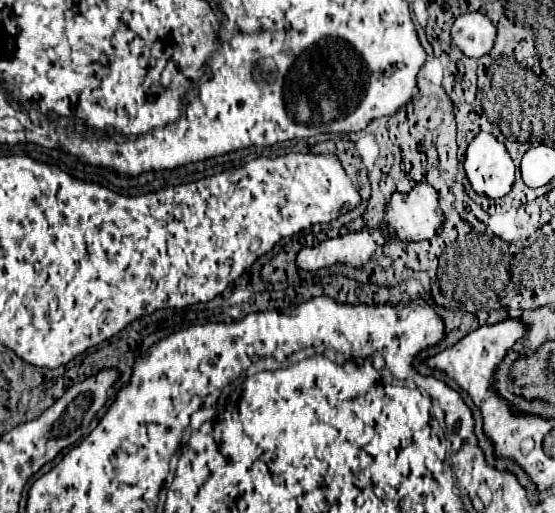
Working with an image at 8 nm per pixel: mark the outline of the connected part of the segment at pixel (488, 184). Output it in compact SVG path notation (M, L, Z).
M480 132L468 144L464 168L472 188L488 198L502 198L514 184L514 162L506 146L488 132Z

